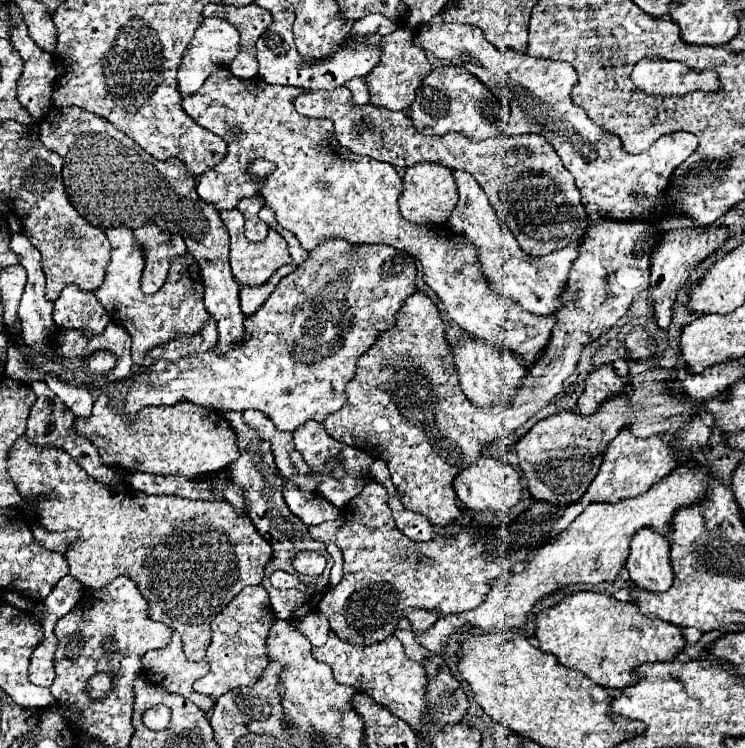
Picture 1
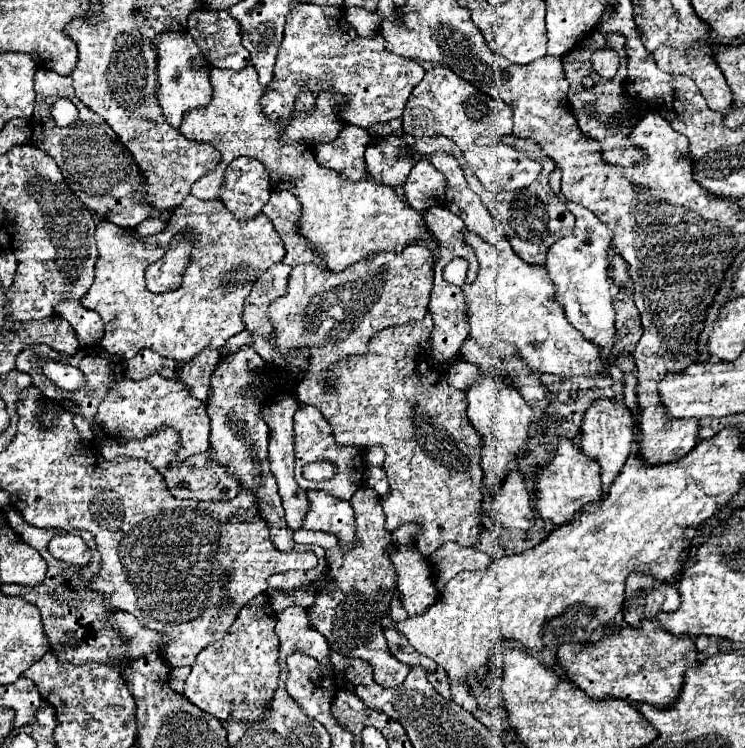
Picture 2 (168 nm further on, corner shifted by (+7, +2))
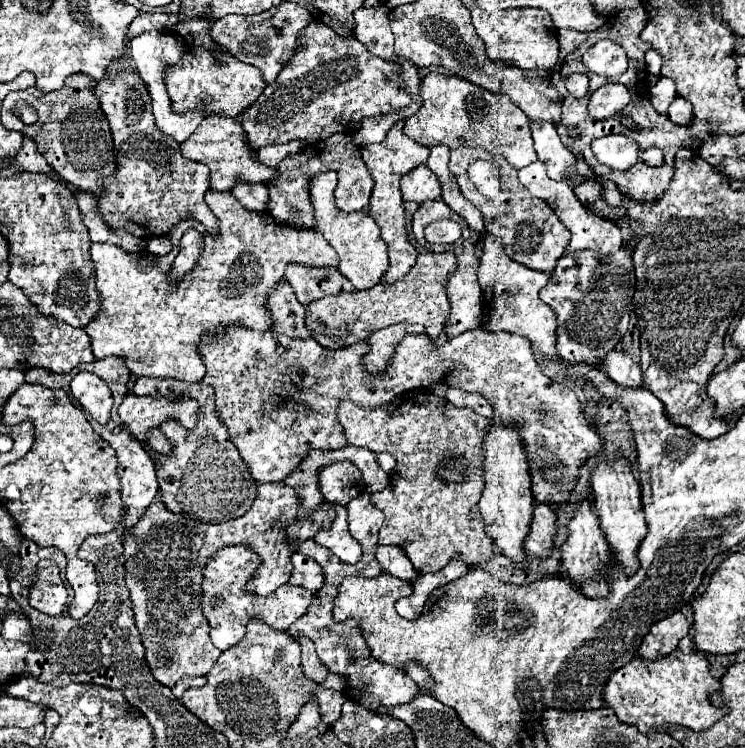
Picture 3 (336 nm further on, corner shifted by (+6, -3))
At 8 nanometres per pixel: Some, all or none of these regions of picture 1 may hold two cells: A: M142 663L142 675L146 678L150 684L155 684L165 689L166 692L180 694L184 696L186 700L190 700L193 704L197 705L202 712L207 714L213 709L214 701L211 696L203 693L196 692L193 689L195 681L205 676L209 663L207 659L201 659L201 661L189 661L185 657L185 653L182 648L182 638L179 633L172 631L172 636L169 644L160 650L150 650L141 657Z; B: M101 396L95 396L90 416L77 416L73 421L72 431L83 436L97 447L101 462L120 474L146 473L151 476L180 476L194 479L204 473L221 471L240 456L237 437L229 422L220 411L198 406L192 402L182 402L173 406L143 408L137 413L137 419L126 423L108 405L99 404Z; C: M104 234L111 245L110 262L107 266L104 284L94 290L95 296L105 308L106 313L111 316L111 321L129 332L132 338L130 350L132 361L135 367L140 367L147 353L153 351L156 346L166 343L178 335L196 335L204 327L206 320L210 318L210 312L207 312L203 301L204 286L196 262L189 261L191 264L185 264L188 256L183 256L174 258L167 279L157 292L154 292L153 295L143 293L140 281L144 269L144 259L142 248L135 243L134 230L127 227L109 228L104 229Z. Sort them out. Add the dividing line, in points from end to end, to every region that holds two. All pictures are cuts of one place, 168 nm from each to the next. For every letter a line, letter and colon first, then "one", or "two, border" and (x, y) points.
A: one
B: one
C: one

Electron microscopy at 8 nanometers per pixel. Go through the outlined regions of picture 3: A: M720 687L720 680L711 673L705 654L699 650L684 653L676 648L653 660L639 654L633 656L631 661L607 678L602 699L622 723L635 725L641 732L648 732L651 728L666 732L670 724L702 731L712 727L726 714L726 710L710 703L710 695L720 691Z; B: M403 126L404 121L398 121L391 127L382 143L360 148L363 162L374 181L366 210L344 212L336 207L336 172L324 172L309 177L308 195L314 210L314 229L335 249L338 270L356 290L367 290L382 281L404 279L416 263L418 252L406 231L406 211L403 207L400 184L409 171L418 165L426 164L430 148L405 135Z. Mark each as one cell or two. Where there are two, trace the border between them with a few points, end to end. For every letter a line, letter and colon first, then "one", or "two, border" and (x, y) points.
A: one
B: two, border (367, 209), (387, 248), (388, 266), (382, 280)

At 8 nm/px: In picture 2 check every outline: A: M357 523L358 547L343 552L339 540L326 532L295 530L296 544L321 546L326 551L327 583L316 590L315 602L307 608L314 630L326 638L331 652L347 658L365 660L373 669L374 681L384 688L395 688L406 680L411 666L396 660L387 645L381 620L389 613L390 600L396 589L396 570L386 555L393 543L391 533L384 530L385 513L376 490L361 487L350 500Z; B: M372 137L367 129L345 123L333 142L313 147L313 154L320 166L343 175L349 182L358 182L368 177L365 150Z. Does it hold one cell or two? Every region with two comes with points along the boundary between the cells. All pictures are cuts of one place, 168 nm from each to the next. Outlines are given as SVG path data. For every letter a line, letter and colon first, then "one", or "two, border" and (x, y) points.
A: one
B: one

